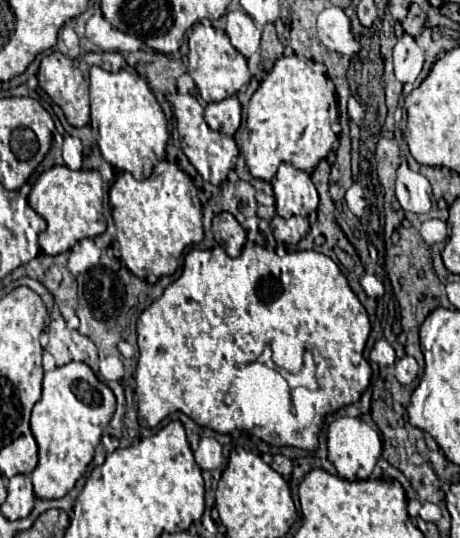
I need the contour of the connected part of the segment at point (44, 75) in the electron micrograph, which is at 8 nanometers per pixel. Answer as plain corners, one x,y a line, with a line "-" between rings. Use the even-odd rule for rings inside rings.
50,53
42,59
38,71
38,85
52,97
56,105
62,107
66,121
72,127
84,127
90,121
90,107
88,107
88,69
92,65
102,67
104,71
120,71
124,67
122,53
86,53
78,59
70,59
62,53

